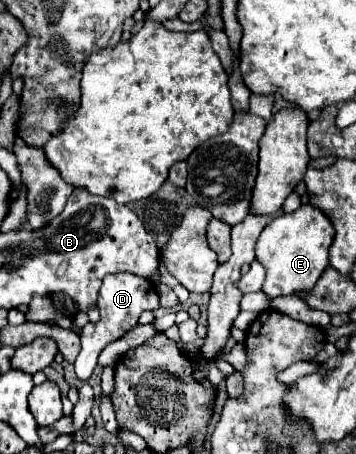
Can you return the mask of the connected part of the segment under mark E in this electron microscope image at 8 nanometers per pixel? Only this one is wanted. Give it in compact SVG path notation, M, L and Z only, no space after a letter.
M300 206L292 214L274 218L256 242L256 260L266 268L262 292L268 298L292 296L296 292L312 290L328 266L328 246L332 244L332 222L314 206Z

